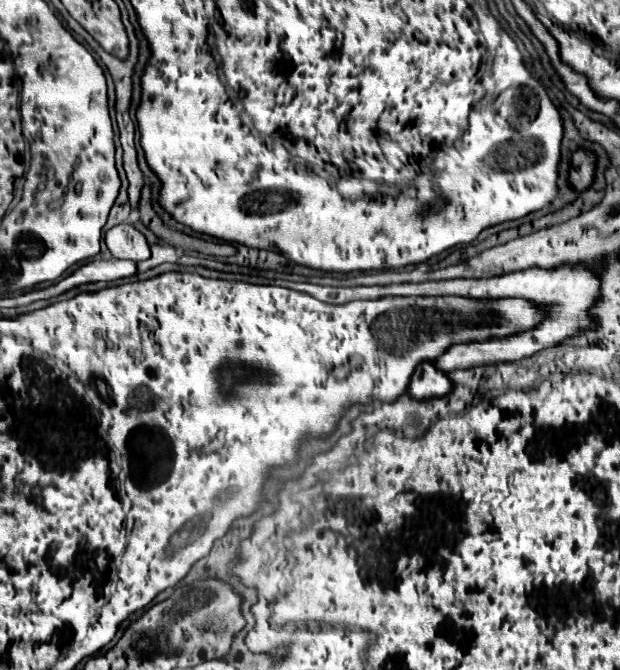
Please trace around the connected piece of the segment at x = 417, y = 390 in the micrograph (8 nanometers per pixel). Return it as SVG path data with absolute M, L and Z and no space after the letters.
M424 361L424 365L418 365L416 373L412 375L412 387L408 387L408 393L414 399L432 399L432 397L444 397L452 391L454 383L448 379L448 375L432 361Z

